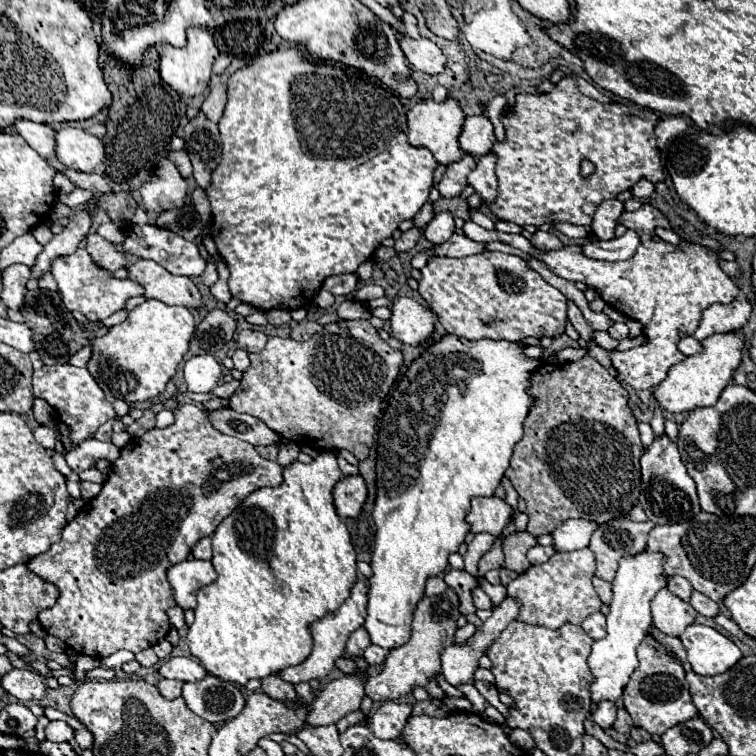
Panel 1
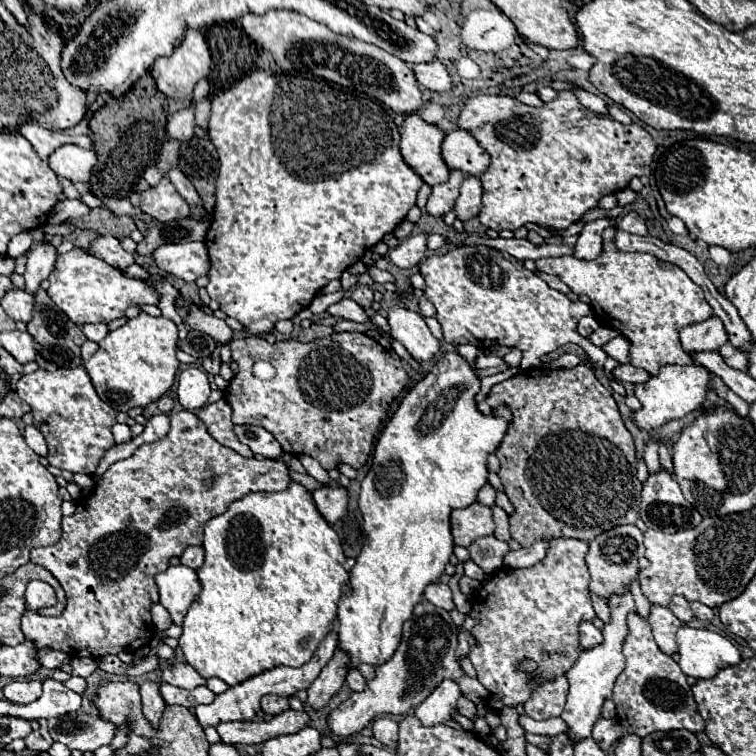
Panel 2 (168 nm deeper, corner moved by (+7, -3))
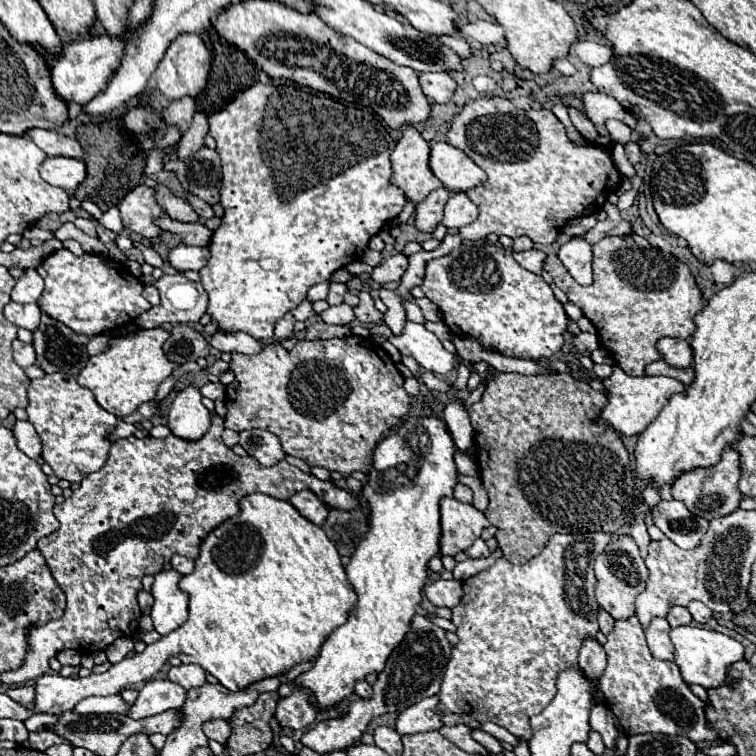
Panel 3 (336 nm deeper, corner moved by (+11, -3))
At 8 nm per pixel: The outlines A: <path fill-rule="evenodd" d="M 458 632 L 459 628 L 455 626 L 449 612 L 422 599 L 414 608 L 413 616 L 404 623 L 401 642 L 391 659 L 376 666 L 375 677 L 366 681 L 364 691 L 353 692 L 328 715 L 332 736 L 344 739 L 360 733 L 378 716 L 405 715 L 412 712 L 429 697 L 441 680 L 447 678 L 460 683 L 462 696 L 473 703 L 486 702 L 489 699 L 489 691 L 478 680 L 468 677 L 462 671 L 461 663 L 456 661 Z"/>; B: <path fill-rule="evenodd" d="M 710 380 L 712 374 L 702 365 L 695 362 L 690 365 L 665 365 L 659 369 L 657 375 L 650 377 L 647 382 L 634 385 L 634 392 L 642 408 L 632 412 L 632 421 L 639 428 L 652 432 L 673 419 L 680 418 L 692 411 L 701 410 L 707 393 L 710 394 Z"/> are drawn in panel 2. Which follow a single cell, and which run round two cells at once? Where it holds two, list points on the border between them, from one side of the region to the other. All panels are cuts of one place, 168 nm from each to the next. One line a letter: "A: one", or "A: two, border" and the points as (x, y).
A: one
B: one

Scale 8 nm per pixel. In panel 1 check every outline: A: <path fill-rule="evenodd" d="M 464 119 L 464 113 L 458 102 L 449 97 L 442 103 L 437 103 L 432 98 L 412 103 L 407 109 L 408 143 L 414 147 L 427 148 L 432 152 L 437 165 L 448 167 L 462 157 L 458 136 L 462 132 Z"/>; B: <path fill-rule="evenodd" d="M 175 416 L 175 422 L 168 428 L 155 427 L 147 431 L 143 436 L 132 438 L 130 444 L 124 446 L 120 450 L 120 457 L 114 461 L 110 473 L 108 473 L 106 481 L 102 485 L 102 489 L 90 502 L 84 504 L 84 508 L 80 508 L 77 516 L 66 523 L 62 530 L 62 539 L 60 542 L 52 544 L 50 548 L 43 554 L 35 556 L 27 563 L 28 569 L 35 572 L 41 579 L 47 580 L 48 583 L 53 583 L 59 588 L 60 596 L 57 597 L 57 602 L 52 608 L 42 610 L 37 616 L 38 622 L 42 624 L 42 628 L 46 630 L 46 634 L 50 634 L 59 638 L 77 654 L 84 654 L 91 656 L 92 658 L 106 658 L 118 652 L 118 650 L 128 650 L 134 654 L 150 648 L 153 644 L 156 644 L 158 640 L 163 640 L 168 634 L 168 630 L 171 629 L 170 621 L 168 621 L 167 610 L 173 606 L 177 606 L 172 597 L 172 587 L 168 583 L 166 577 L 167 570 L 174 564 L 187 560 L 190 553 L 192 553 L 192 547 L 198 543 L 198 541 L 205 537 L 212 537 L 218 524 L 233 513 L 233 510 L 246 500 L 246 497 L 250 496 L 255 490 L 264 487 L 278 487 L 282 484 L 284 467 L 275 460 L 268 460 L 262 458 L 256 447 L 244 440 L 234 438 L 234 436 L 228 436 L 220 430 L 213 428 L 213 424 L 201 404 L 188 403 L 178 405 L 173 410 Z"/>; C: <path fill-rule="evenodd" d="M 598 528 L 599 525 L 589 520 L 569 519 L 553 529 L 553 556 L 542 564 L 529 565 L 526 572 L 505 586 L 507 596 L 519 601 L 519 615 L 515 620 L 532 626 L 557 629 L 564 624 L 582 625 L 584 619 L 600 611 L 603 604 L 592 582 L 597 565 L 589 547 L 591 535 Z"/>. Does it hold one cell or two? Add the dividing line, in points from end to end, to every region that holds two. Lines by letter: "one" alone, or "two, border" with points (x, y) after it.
A: one
B: one
C: two, border (588, 547), (581, 547), (572, 551), (557, 551), (555, 553)

